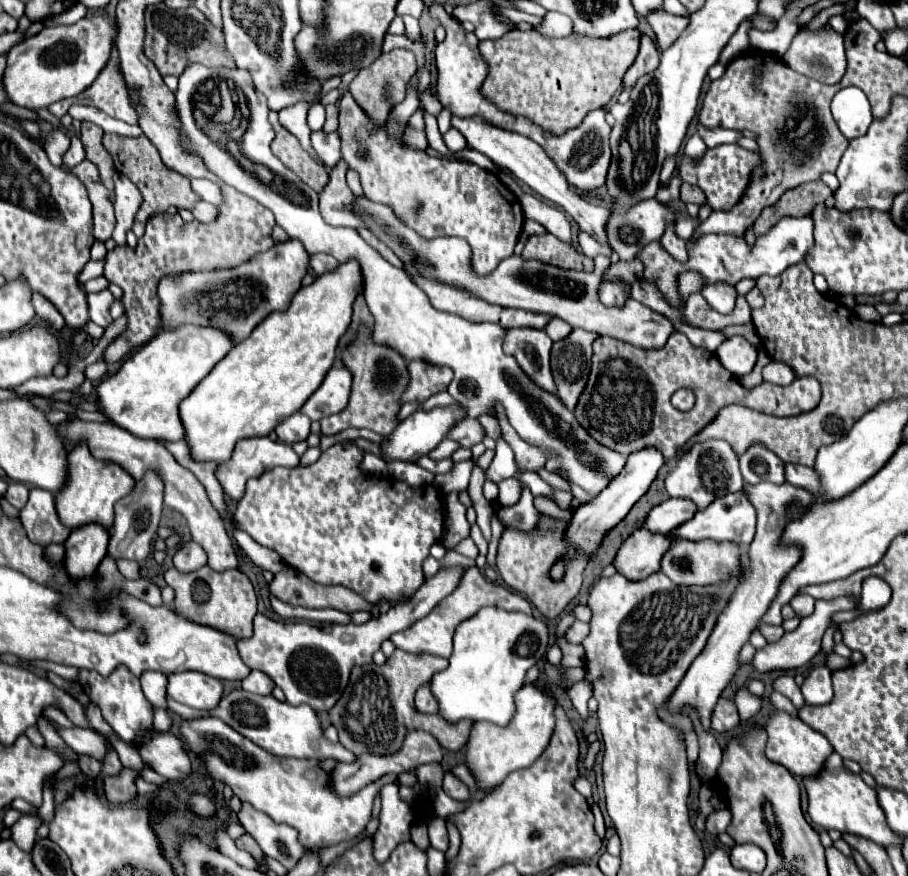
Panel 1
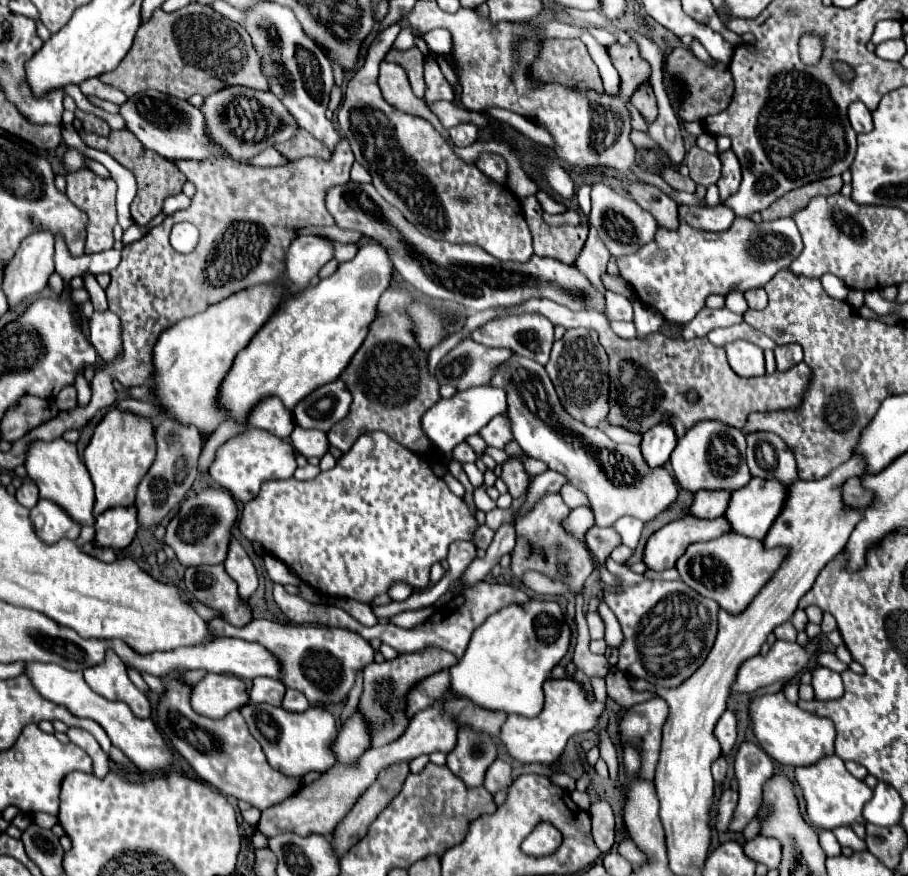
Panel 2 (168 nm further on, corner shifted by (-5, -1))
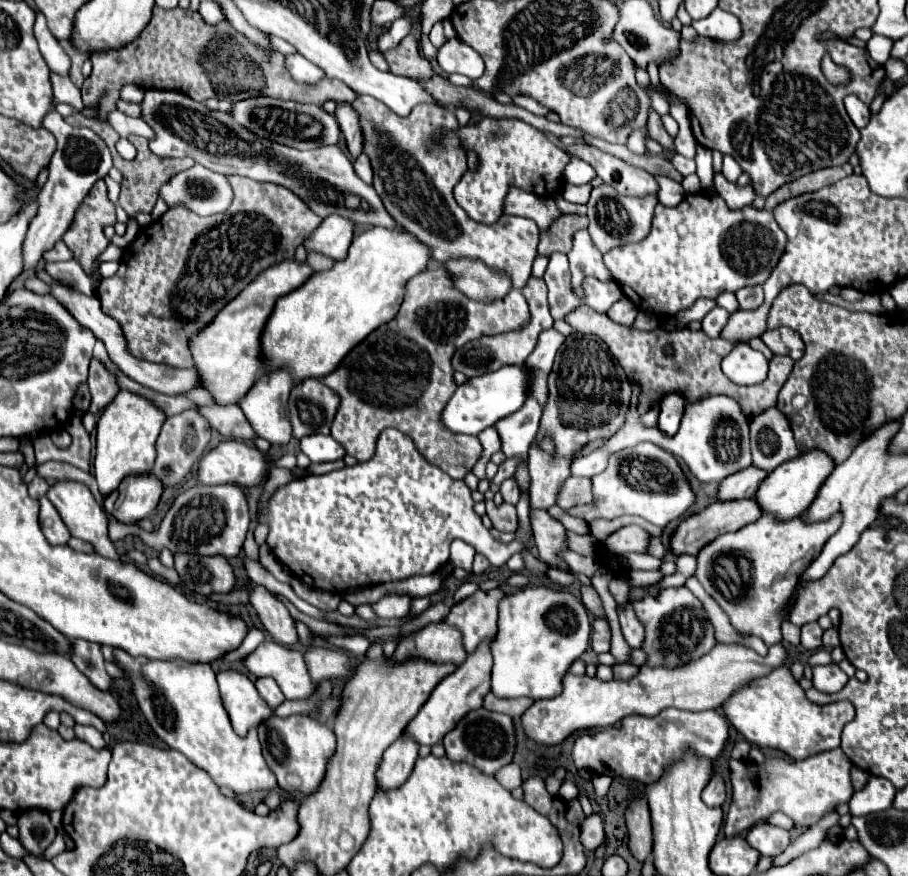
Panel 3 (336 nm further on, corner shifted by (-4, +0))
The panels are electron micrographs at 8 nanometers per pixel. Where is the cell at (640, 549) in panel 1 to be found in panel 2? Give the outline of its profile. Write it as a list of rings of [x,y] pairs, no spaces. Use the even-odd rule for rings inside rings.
[[[685,515],[681,519],[675,519],[655,531],[643,551],[643,563],[651,571],[665,571],[675,565],[679,555],[697,541],[709,541],[719,535],[729,533],[725,519],[695,519],[691,515]]]

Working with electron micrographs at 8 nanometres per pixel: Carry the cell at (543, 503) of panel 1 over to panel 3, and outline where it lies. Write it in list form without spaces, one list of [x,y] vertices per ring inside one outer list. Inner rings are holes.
[[[624,526],[618,532],[610,534],[604,542],[602,542],[610,552],[624,556],[628,552],[638,552],[638,554],[648,554],[648,546],[650,546],[650,534],[640,528],[640,526]]]

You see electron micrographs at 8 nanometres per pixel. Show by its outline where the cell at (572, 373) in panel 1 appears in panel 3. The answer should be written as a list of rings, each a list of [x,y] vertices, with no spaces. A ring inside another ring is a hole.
[[[574,332],[566,338],[562,350],[558,350],[556,354],[554,368],[548,374],[548,402],[544,406],[540,430],[530,446],[530,506],[546,510],[556,504],[556,494],[562,482],[570,476],[570,464],[574,454],[588,442],[594,442],[598,438],[610,438],[622,428],[626,420],[626,410],[630,406],[630,394],[630,378],[612,358],[608,346],[598,336]],[[548,436],[554,442],[552,454],[538,448],[542,438]]]

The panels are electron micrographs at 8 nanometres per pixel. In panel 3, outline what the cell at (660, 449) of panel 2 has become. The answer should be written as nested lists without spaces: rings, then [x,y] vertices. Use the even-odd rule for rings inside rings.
[[[670,392],[666,394],[666,398],[662,400],[662,410],[660,410],[660,420],[658,420],[658,428],[666,434],[674,434],[678,430],[682,412],[686,406],[686,398],[680,392]]]

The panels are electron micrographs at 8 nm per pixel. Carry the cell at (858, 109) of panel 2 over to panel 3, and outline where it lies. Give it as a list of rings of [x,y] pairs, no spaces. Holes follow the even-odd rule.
[[[856,94],[846,96],[844,106],[846,106],[846,112],[848,112],[850,120],[856,124],[856,128],[864,128],[866,122],[870,120],[870,108]]]

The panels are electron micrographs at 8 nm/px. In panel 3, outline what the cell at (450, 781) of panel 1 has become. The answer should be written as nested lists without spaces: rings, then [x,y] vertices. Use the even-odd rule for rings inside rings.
[[[478,708],[468,712],[456,724],[456,728],[444,736],[442,742],[446,748],[446,756],[452,762],[470,762],[472,766],[478,766],[484,774],[496,774],[502,766],[510,764],[514,758],[514,752],[516,752],[514,720],[508,714]]]

